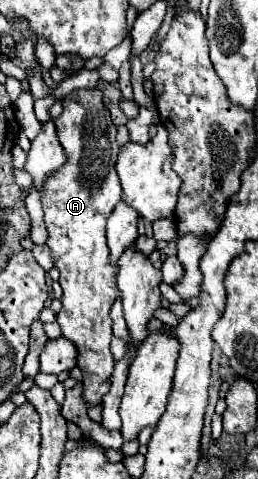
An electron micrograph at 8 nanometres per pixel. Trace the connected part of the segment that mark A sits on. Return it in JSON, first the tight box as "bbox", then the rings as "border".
{"bbox":[40,89,122,407],"border":[[[80,89],[66,97],[70,97],[70,101],[66,101],[64,113],[55,118],[54,123],[67,161],[62,169],[56,169],[46,177],[40,201],[48,229],[46,245],[52,251],[52,261],[60,271],[60,285],[64,289],[60,299],[62,309],[56,315],[56,321],[62,335],[78,349],[82,397],[88,407],[94,407],[100,405],[102,397],[110,391],[110,375],[116,363],[110,353],[110,307],[118,297],[118,287],[116,267],[110,261],[110,249],[106,243],[106,221],[122,197],[116,173],[120,147],[116,145],[116,125],[112,123],[98,89]]]}

